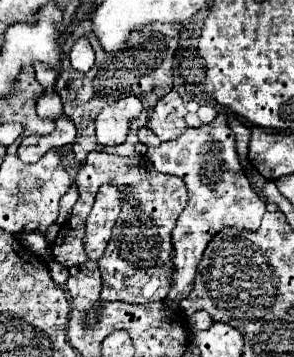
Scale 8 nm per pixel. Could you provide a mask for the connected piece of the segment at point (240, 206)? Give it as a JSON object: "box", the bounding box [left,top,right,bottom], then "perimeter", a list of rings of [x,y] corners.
{"box":[148,114,266,304],"perimeter":[[[218,114],[214,124],[188,128],[182,138],[174,142],[162,142],[158,148],[148,148],[148,158],[152,160],[154,168],[162,174],[172,174],[184,180],[188,188],[188,206],[180,214],[178,224],[172,232],[172,288],[164,300],[164,304],[184,300],[194,286],[196,268],[202,260],[202,254],[214,234],[222,232],[224,228],[238,228],[256,232],[260,228],[262,214],[266,212],[266,204],[262,198],[252,190],[248,178],[244,176],[238,156],[236,156],[236,142],[234,134],[228,128],[226,116]]]}

